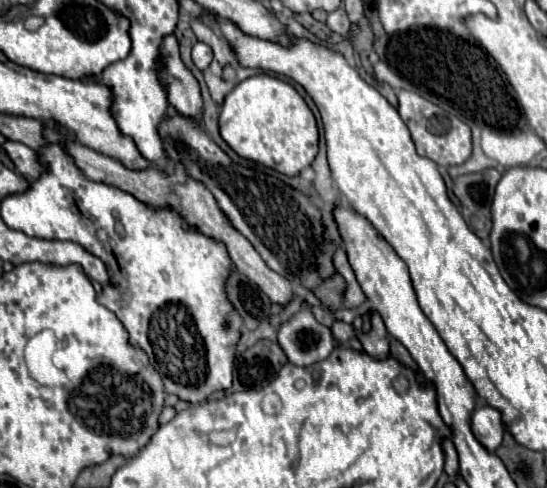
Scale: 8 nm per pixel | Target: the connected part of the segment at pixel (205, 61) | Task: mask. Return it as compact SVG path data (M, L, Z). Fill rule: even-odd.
M196 43L192 49L192 61L198 69L206 69L212 61L212 49L206 43Z

